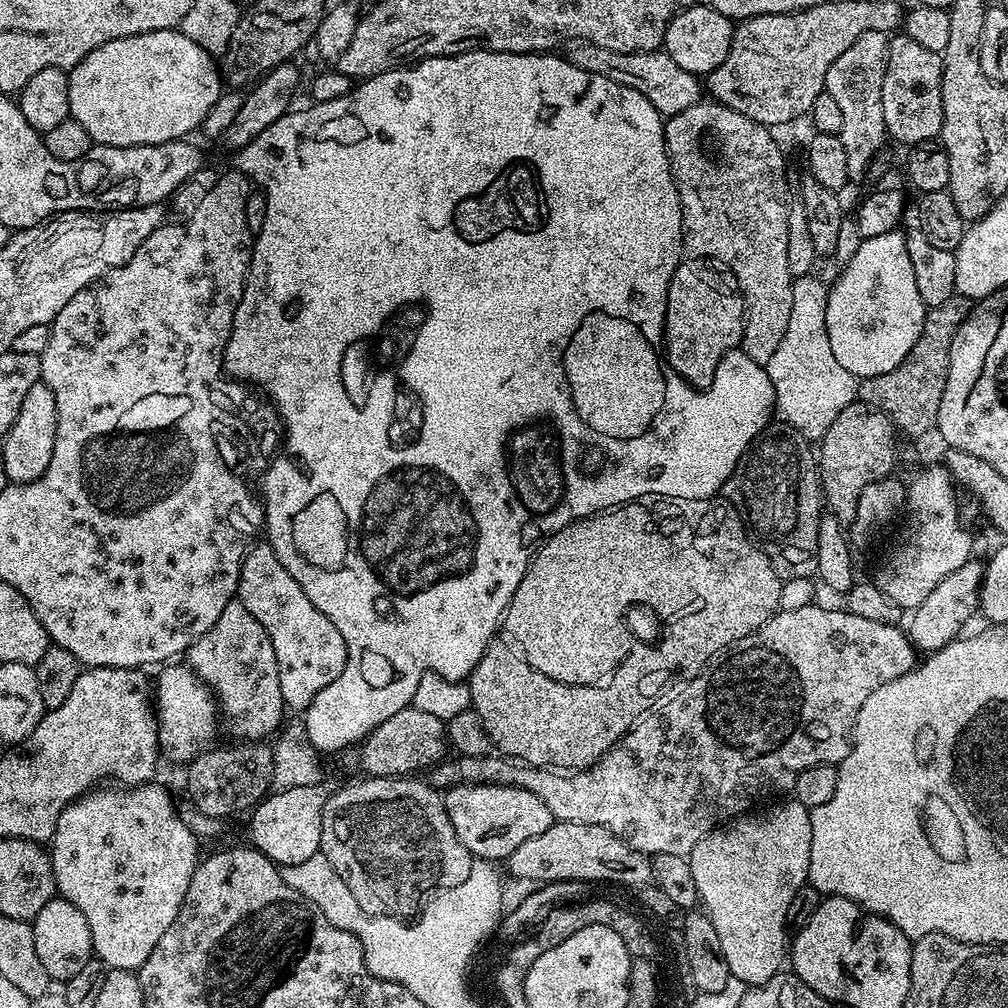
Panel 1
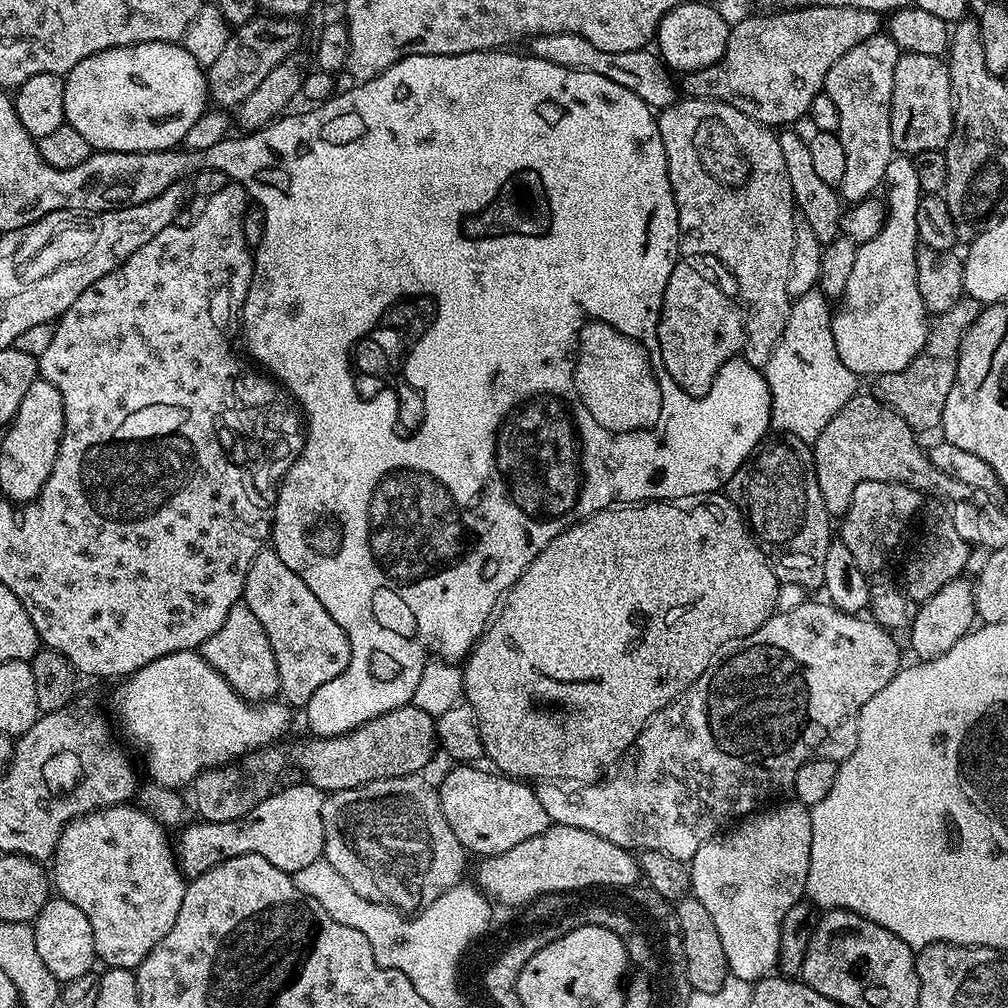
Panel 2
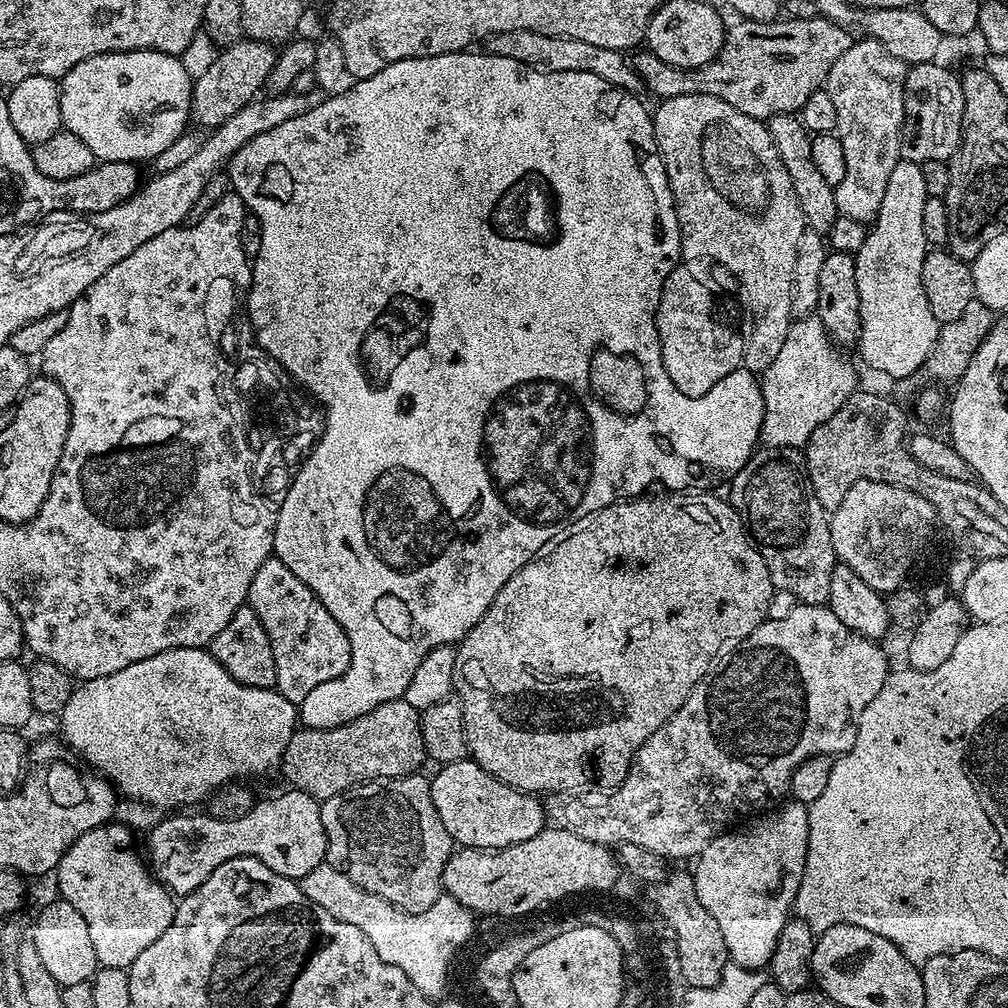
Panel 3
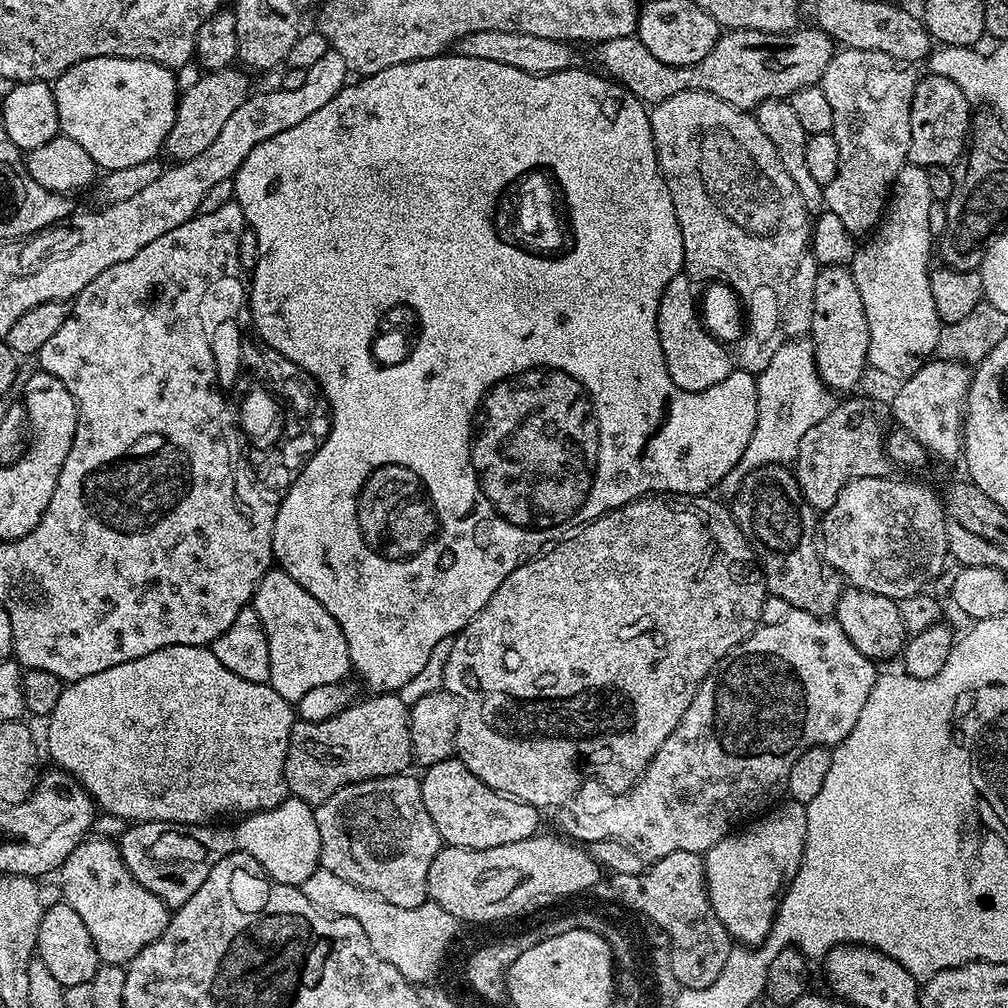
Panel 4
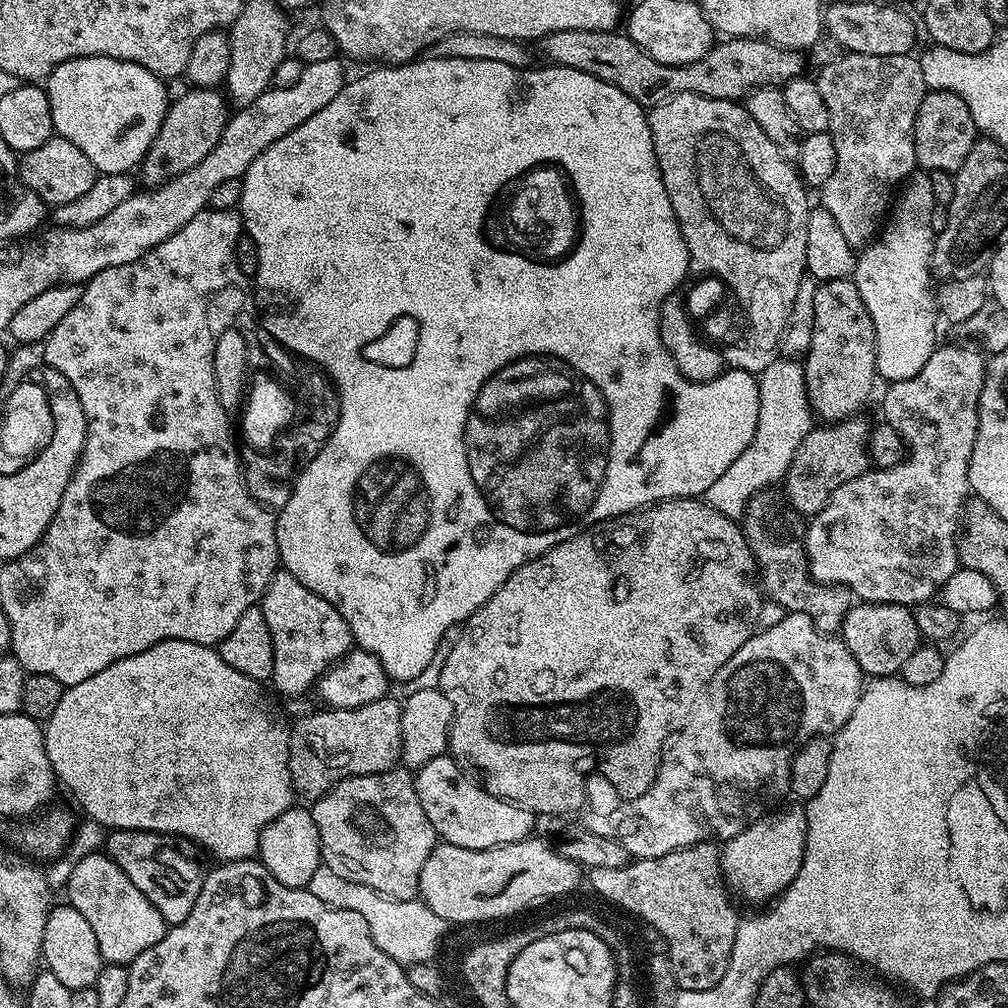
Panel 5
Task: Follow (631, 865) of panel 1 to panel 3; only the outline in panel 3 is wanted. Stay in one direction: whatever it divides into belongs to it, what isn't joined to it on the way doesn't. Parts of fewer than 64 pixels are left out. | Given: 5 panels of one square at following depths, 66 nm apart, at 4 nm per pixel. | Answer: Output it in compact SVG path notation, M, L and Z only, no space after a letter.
M545 826L541 832L534 834L534 838L526 838L526 842L514 846L495 850L461 847L453 851L444 867L442 888L447 895L462 902L462 906L478 908L485 915L488 912L498 912L498 904L514 902L514 898L518 898L518 892L534 892L534 884L544 884L544 896L552 896L552 878L564 878L564 876L570 878L572 886L581 894L604 894L608 892L607 888L615 886L616 879L622 876L622 869L617 860L617 853L609 845L578 838L578 834L570 834L570 830L565 828Z

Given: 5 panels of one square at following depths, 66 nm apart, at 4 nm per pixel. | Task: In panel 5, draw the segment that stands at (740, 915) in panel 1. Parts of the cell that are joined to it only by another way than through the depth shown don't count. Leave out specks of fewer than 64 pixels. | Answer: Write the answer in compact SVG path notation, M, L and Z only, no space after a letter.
M777 807L772 810L777 812L769 811L753 819L752 825L742 830L742 834L723 841L720 853L722 879L733 893L740 892L742 899L752 904L760 904L763 900L771 902L794 882L802 866L808 829L804 808L796 807Z

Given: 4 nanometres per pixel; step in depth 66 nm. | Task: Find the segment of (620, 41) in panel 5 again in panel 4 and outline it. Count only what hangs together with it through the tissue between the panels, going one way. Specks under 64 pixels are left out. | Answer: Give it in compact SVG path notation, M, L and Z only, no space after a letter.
M797 26L790 32L763 32L762 30L742 30L741 28L733 28L725 31L719 36L719 38L717 38L714 50L710 50L710 54L706 54L706 58L702 58L702 62L694 62L690 66L674 66L673 64L662 62L660 58L656 58L654 54L650 53L650 50L647 50L645 44L635 35L627 36L626 38L601 41L600 44L595 47L594 52L596 52L596 56L603 66L601 69L611 79L628 89L628 92L634 93L634 95L639 98L641 103L655 106L660 104L662 101L665 101L666 98L673 97L674 94L682 94L683 92L705 92L706 94L714 94L714 98L722 98L722 102L730 102L736 108L754 110L764 100L790 98L795 94L795 92L802 90L806 86L810 86L811 84L819 84L822 74L826 70L826 66L830 66L830 62L832 61L832 57L834 55L834 41L832 41L832 39L830 39L824 31L815 26L809 26L809 28Z

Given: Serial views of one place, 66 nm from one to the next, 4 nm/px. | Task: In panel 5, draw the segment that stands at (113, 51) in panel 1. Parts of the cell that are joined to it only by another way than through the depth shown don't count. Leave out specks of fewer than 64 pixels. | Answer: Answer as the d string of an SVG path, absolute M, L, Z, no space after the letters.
M105 56L62 62L46 81L55 135L74 142L97 173L131 173L150 150L168 112L165 85L161 77L134 62Z

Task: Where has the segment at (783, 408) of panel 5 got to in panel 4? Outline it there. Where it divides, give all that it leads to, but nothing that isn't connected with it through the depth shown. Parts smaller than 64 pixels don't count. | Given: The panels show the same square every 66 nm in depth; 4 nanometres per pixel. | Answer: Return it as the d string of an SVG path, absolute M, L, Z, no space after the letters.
M788 338L781 343L778 354L774 354L770 366L766 366L766 370L762 370L756 376L756 393L758 394L758 414L756 415L754 434L750 438L750 442L746 442L746 450L740 461L718 485L719 491L724 491L728 498L735 497L740 484L754 469L764 468L767 464L787 465L789 462L795 461L798 442L802 442L803 436L813 426L818 426L818 422L822 422L822 418L826 418L826 414L830 414L830 410L834 406L833 389L820 375L820 367L816 365L816 350L812 347L811 339L808 338Z

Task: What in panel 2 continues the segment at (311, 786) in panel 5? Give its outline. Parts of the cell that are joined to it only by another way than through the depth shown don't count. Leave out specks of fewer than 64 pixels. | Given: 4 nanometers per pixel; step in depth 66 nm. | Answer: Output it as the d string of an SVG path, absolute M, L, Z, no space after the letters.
M412 703L404 704L400 708L395 708L394 710L390 710L386 714L382 714L378 718L374 718L370 722L366 722L362 726L358 726L354 730L350 730L346 734L342 734L341 736L312 736L311 738L307 738L308 740L300 740L297 742L293 748L290 748L290 760L294 765L296 763L296 768L301 772L303 779L307 781L307 783L312 784L319 790L319 792L325 794L331 794L334 792L341 792L342 790L350 790L354 786L358 786L359 784L365 784L366 782L374 782L375 780L381 780L382 778L394 778L395 776L411 776L413 774L423 773L425 770L424 767L427 766L428 763L432 760L432 755L437 755L438 745L436 743L436 722L433 716L430 714L426 714L426 710L418 710L415 708Z

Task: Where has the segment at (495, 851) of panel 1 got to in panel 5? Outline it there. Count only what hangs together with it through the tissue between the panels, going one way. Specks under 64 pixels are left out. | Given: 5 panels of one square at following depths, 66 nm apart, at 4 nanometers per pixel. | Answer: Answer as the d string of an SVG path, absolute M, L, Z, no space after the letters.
M451 755L433 758L426 766L415 769L414 779L418 802L422 802L430 826L434 826L437 837L445 844L462 846L466 850L486 850L526 840L533 835L536 816L531 810L490 794L469 773L463 772Z

